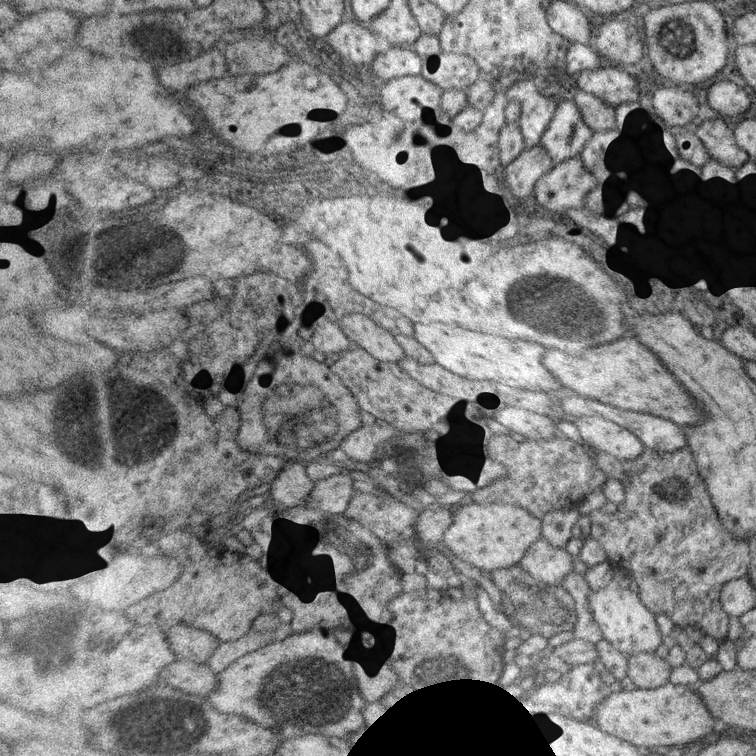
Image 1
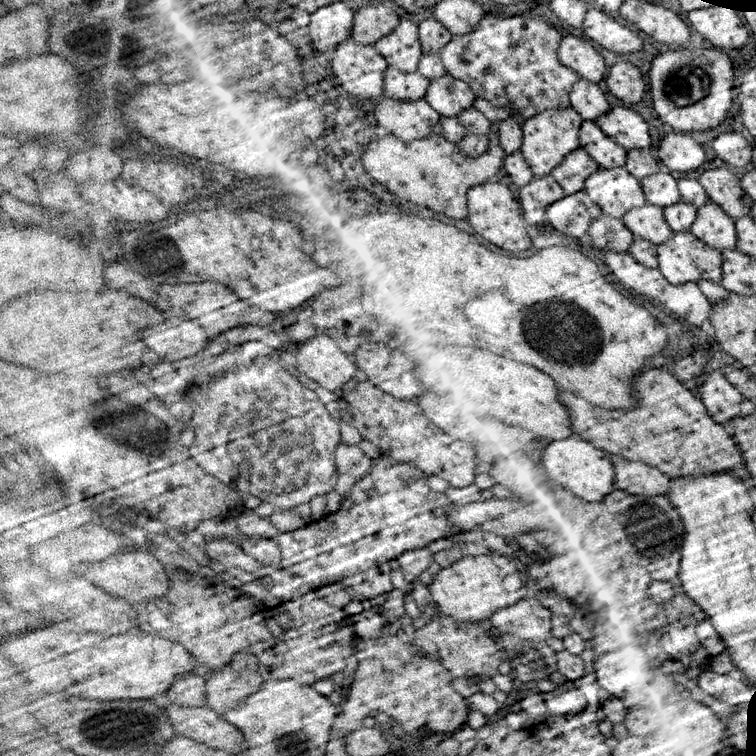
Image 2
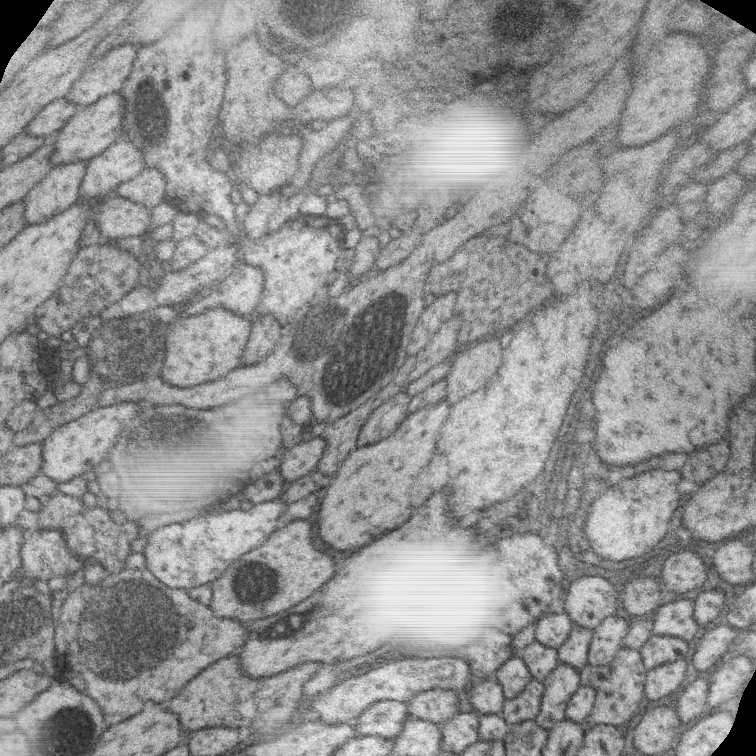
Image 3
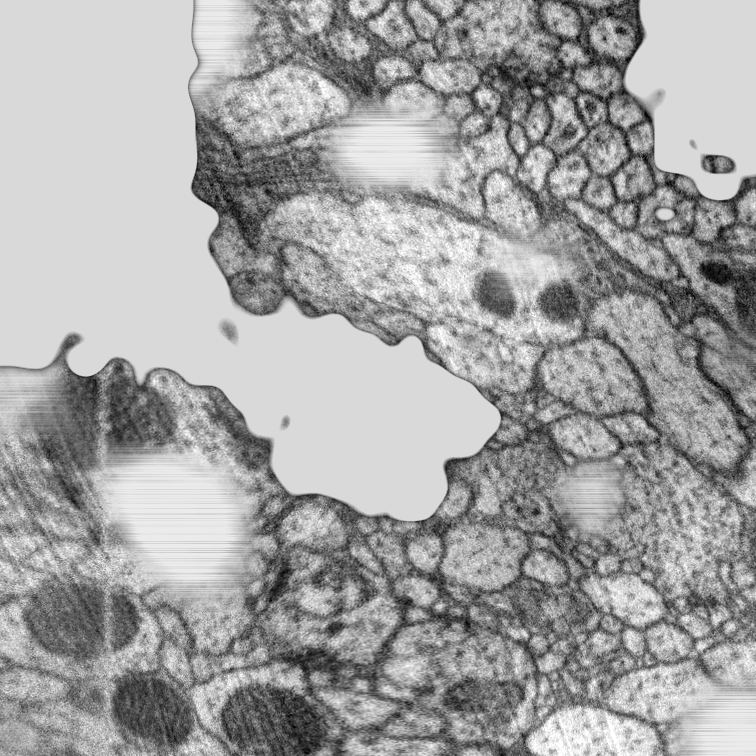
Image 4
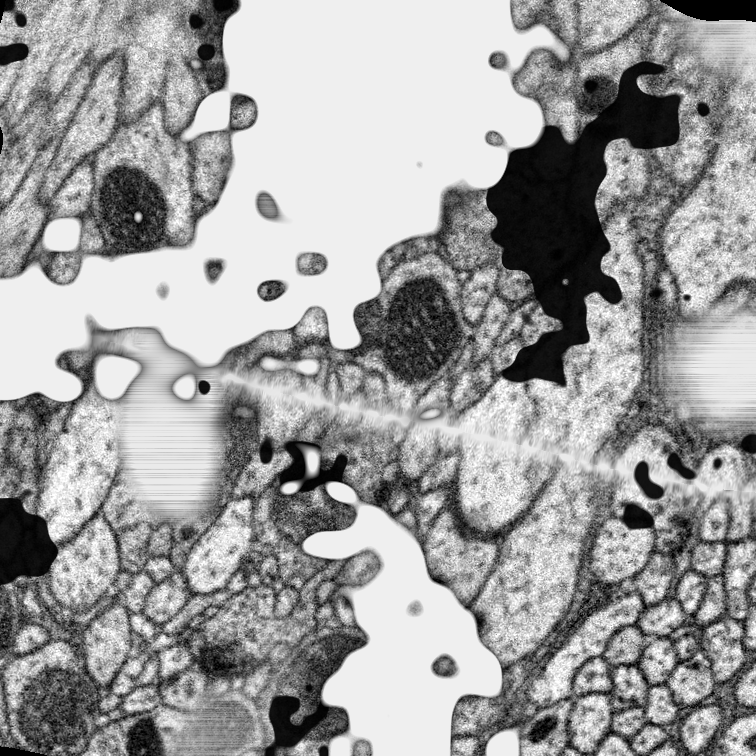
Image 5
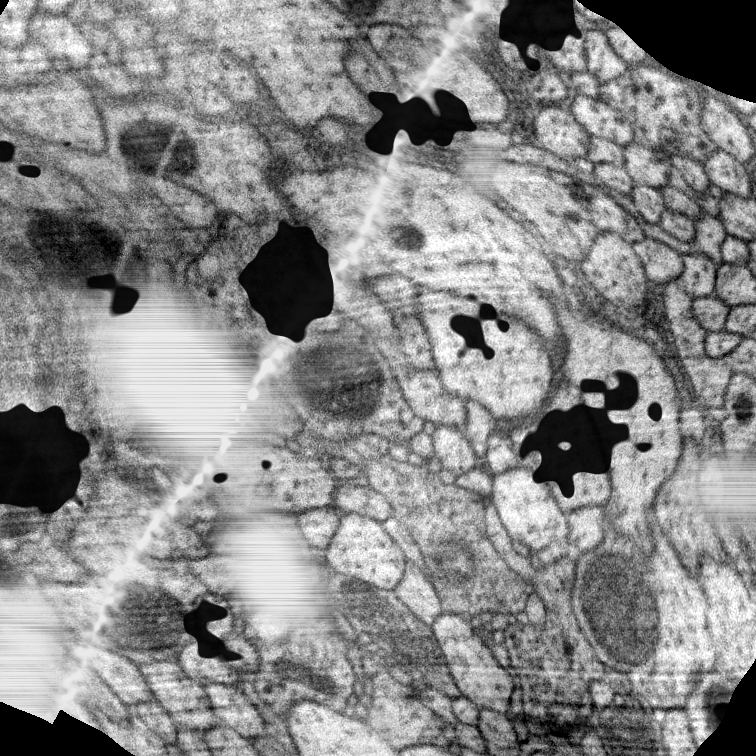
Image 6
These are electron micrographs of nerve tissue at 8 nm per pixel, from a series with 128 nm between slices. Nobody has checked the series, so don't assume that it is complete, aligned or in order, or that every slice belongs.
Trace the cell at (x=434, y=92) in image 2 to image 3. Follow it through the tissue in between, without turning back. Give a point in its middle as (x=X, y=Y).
(x=605, y=639)

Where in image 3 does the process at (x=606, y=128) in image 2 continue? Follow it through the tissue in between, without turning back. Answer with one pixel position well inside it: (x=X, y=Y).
(x=523, y=745)

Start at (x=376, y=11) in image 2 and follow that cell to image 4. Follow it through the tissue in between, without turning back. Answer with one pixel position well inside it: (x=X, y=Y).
(x=365, y=4)

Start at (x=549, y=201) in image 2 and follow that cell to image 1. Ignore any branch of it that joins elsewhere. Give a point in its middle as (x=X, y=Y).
(x=533, y=165)

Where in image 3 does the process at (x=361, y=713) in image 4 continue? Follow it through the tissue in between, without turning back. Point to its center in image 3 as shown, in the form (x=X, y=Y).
(x=145, y=191)

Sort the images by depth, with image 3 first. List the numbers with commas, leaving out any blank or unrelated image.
3, 5, 6, 4, 1, 2

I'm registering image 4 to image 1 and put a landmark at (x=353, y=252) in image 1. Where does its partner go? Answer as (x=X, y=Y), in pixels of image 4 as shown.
(x=356, y=253)

